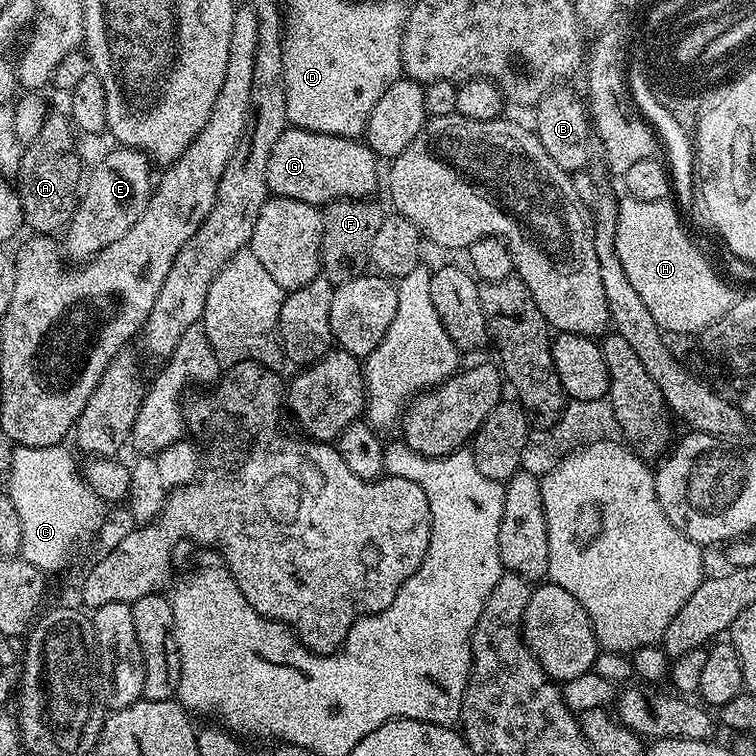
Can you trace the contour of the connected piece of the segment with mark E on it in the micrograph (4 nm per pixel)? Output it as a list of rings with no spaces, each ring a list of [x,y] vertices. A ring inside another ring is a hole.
[[[116,146],[113,149],[113,152],[106,153],[93,166],[92,173],[89,176],[87,173],[82,184],[82,191],[78,196],[76,212],[63,233],[63,236],[65,235],[64,240],[62,239],[63,247],[66,249],[67,255],[69,252],[76,259],[73,261],[87,262],[106,246],[110,246],[110,242],[118,242],[118,238],[122,238],[122,234],[126,234],[126,230],[130,230],[130,226],[134,226],[134,222],[138,222],[138,218],[142,218],[142,214],[152,197],[154,187],[152,168],[154,169],[154,164],[150,157],[144,152],[136,152],[132,148],[123,146]]]

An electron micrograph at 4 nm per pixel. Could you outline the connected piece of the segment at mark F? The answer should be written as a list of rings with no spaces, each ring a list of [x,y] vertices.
[[[375,199],[334,200],[323,209],[324,229],[322,230],[322,246],[320,247],[320,271],[335,286],[342,282],[350,282],[350,278],[365,275],[370,268],[370,245],[378,234],[386,215],[386,209],[375,204]]]

